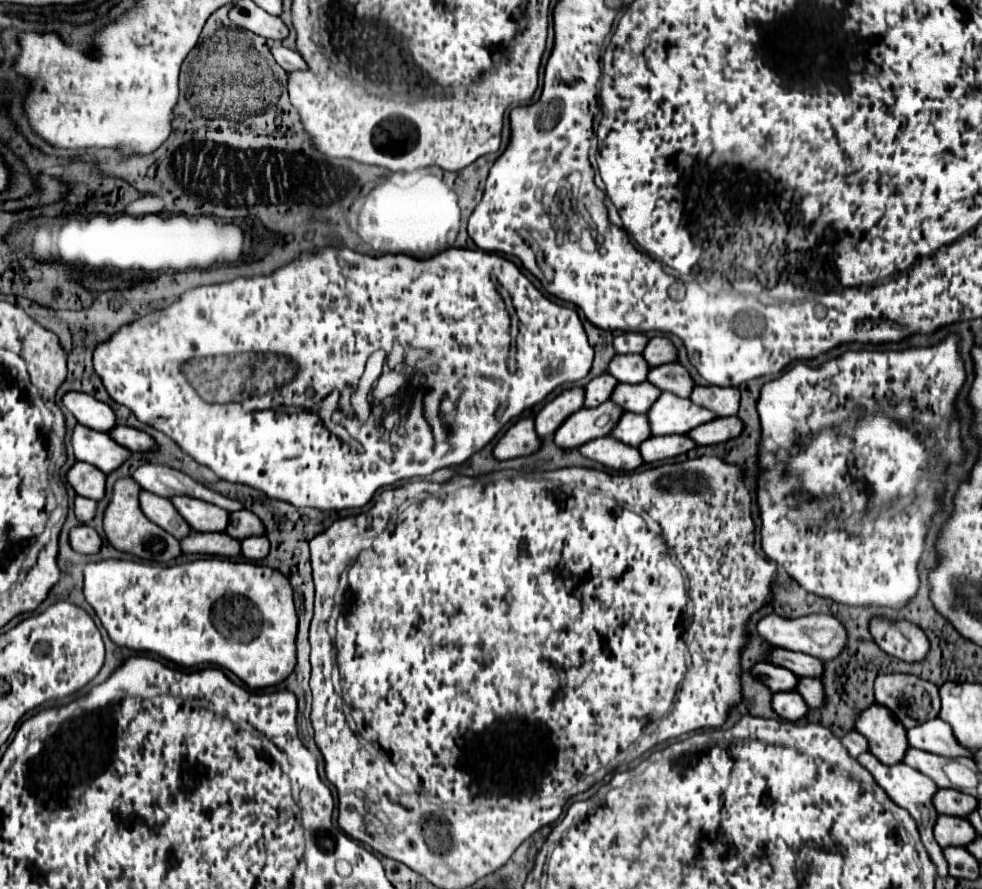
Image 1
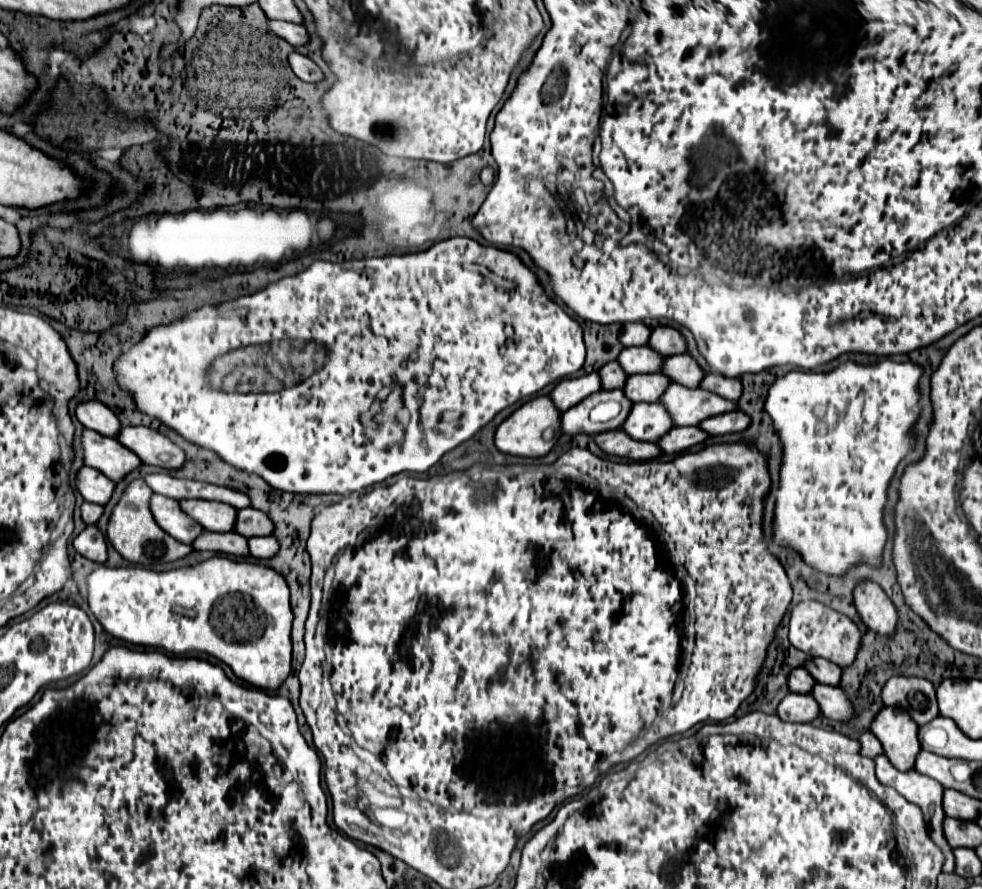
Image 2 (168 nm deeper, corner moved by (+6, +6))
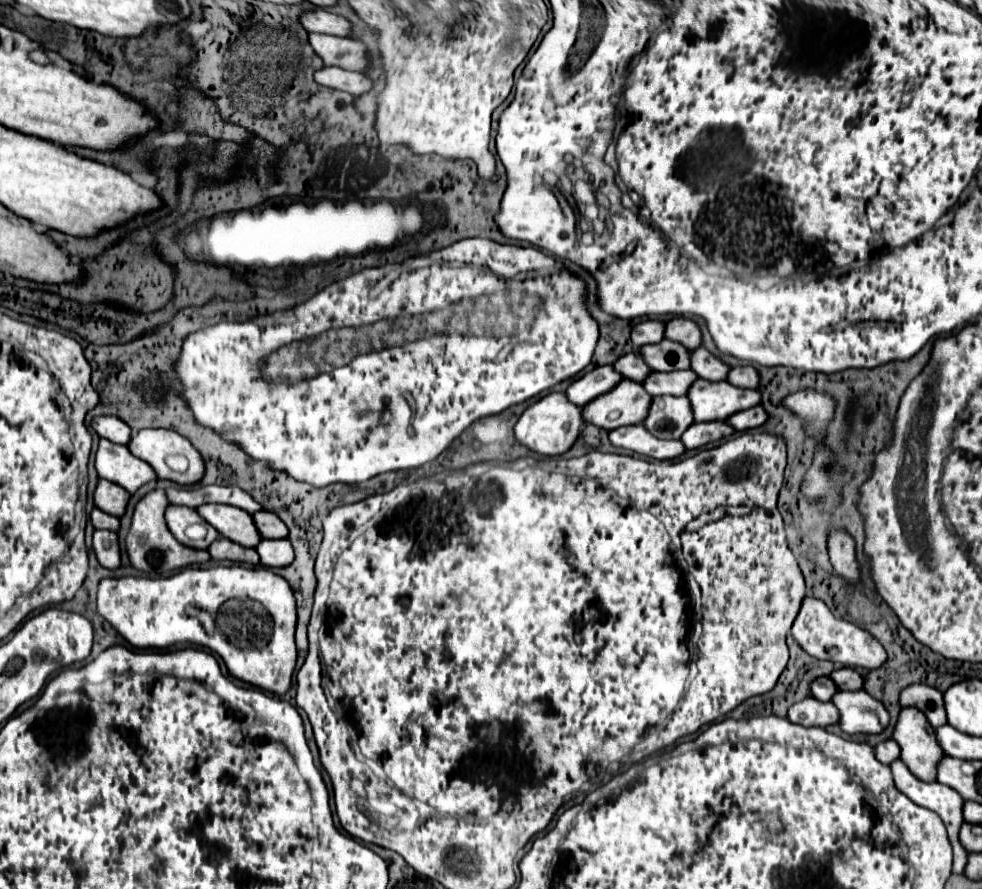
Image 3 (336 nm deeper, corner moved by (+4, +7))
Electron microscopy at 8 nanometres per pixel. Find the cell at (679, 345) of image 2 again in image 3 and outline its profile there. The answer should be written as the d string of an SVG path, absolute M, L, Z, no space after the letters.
M673 318L671 322L667 322L665 338L677 340L689 352L693 352L695 348L701 346L701 332L699 332L699 328L697 328L697 324L693 320L687 320L687 318Z

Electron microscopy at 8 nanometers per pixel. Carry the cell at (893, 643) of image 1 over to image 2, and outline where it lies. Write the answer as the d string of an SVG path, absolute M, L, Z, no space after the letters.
M859 581L853 591L855 607L865 625L881 635L893 633L897 625L897 613L883 589L873 581Z

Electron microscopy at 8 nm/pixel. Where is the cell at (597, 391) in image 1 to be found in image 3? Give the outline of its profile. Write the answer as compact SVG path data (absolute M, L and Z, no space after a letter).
M635 352L621 356L621 358L613 364L613 368L615 368L615 372L619 372L623 378L629 378L629 380L635 380L635 382L643 382L645 376L651 372L651 370L647 368L647 364L645 364Z

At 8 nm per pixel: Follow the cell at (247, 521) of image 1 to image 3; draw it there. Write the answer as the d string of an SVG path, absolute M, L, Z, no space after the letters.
M259 510L253 514L253 520L255 520L255 526L257 526L261 538L285 538L289 534L283 520L279 516L275 516L273 512Z

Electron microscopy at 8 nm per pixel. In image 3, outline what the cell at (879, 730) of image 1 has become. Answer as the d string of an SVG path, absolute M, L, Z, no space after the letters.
M903 708L893 728L893 740L901 748L901 760L919 780L935 780L935 768L943 750L935 740L935 730L917 708Z

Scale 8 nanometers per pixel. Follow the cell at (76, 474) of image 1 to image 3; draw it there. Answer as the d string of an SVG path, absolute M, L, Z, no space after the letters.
M99 478L97 488L93 492L93 502L99 510L113 516L121 516L125 512L127 500L129 500L129 492L125 488L119 488L113 482Z

